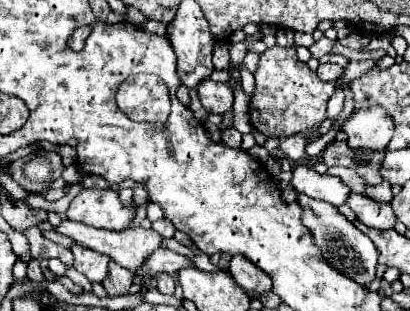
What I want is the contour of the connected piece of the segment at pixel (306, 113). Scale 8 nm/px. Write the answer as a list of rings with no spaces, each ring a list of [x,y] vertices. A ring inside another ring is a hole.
[[[274,45],[260,55],[254,73],[256,89],[250,99],[250,123],[266,137],[300,135],[306,143],[320,139],[318,127],[326,119],[326,103],[334,95],[334,81],[320,81],[314,71],[296,57],[296,47]]]

